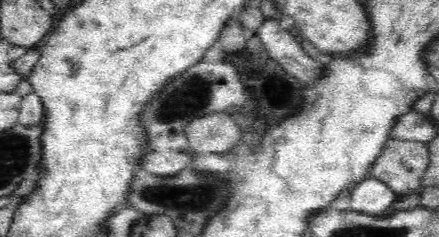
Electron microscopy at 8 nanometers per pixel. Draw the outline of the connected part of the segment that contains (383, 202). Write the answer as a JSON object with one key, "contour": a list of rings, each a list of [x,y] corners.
{"contour":[[[368,176],[358,183],[351,193],[351,211],[366,213],[374,217],[381,216],[392,207],[398,197],[384,182]]]}

